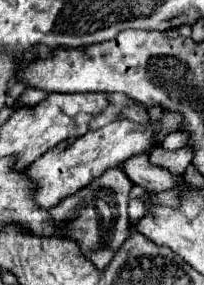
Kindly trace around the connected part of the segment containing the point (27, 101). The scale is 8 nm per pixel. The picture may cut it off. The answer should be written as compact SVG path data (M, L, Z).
M26 88L22 92L22 96L18 98L18 106L20 108L28 108L28 106L34 106L34 104L40 104L48 94L44 90L38 90L38 88Z

